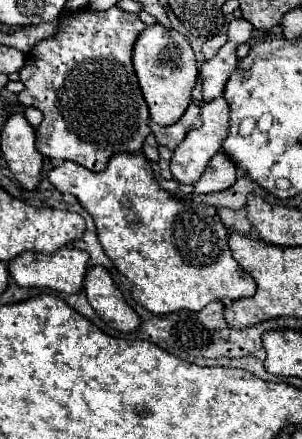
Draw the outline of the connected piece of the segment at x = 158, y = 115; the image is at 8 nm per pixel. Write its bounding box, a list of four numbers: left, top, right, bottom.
[133,24,199,126]

